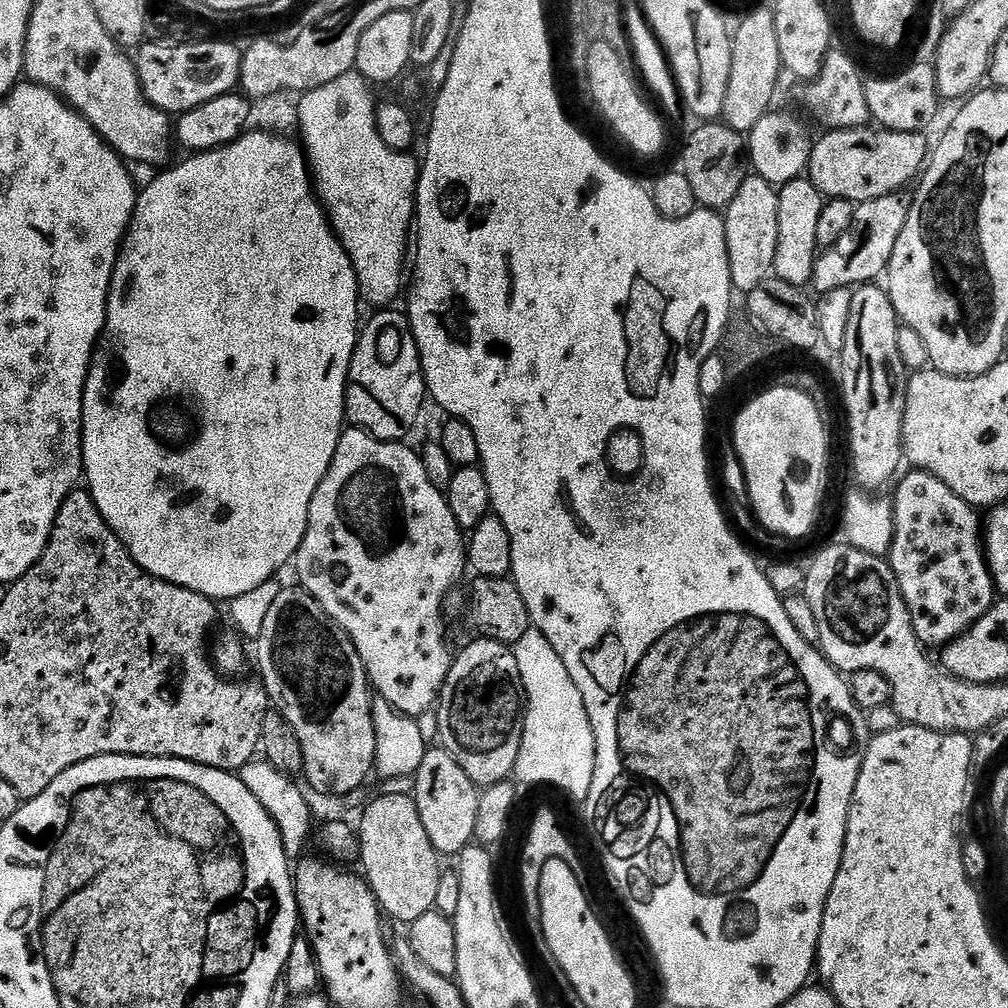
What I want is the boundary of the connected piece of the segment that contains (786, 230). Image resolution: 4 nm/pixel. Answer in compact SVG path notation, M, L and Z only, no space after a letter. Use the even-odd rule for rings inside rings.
M807 178L786 180L779 185L780 201L778 202L778 254L774 254L772 271L775 279L790 282L790 286L807 289L812 282L814 266L818 255L818 218L822 218L826 198Z

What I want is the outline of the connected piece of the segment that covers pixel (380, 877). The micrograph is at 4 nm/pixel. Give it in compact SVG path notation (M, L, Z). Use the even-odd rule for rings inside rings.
M388 792L372 800L364 808L358 823L360 837L359 863L364 864L362 875L376 895L385 917L393 916L404 926L410 926L422 914L433 911L438 898L438 882L442 857L430 842L426 826L418 815L418 806L411 795Z

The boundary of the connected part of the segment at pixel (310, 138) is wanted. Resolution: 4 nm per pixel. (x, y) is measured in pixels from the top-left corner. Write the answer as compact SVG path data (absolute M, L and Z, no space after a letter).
M353 70L335 78L334 82L303 93L298 134L308 158L314 191L328 213L332 231L352 260L363 303L384 310L395 305L392 303L399 298L400 287L406 284L404 259L410 256L410 233L414 228L421 161L417 157L415 160L407 151L391 149L379 136L376 125L378 100L372 97L372 91L373 85Z

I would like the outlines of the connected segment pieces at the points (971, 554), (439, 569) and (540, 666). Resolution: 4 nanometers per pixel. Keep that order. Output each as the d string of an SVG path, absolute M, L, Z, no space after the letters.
M919 470L906 472L899 477L901 480L896 488L896 496L891 497L893 542L886 559L892 565L902 590L902 598L910 610L914 634L929 649L940 650L963 632L969 632L978 618L982 618L982 614L986 614L986 610L996 603L998 593L992 572L988 569L988 558L984 555L981 513L958 494L954 494L954 490L950 490L942 478Z
M345 427L340 433L338 450L334 450L330 470L326 478L322 478L318 490L314 490L314 498L310 502L308 529L302 538L300 549L296 551L294 565L296 564L296 572L300 575L299 583L315 600L319 600L325 606L331 605L331 600L334 600L336 605L345 608L338 619L356 644L375 694L381 695L400 714L420 718L423 712L433 711L452 669L454 648L448 645L448 624L444 621L444 603L447 602L448 595L459 586L464 572L466 573L466 532L458 526L448 505L447 495L438 486L434 486L434 482L430 482L430 477L426 475L426 466L422 466L420 461L419 451L415 447L407 448L406 445L404 442L379 440L360 428Z
M529 626L514 645L518 674L522 678L526 707L524 733L518 750L515 779L524 784L553 784L569 792L577 802L588 798L590 782L594 782L596 739L574 678L566 670L566 662L554 654L554 646L538 629Z

